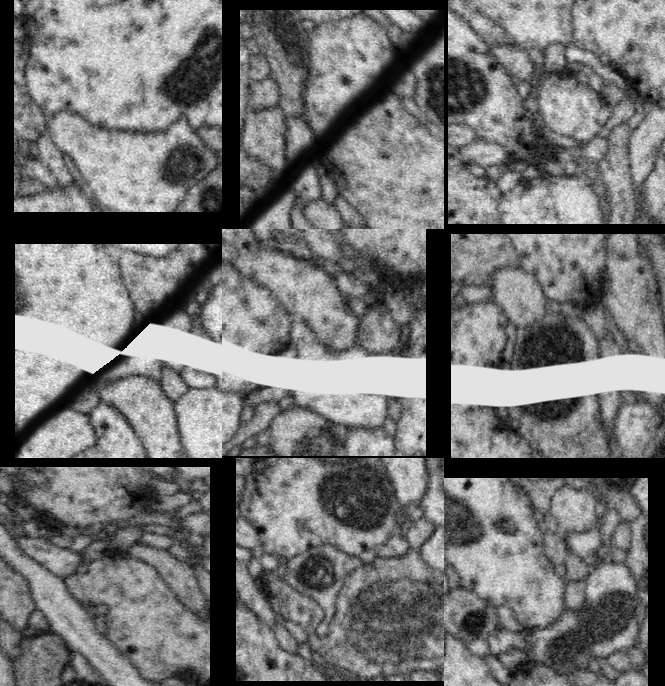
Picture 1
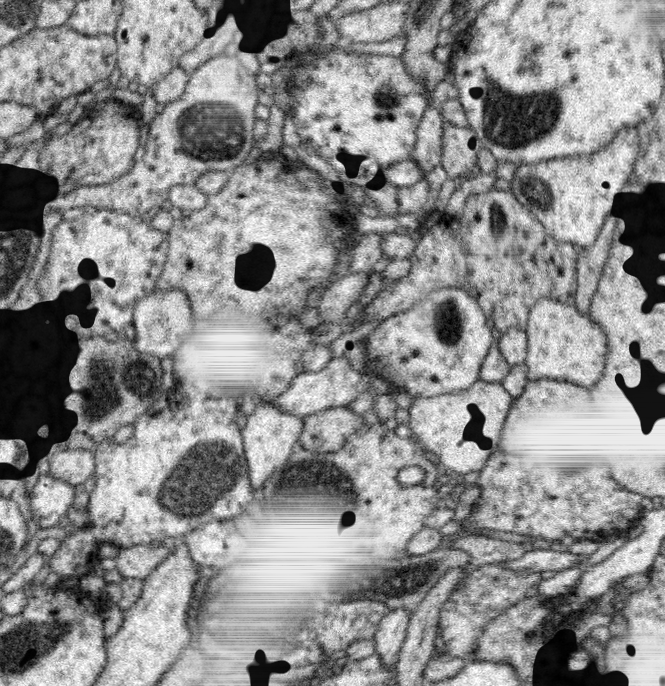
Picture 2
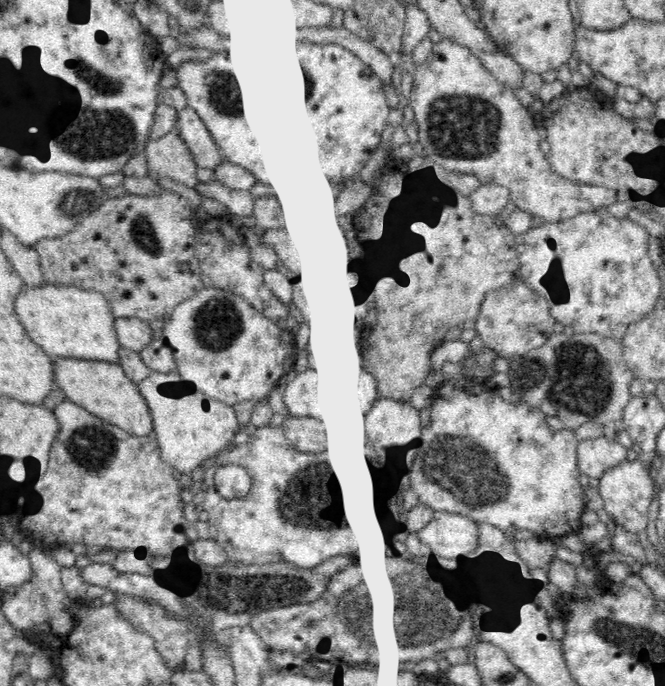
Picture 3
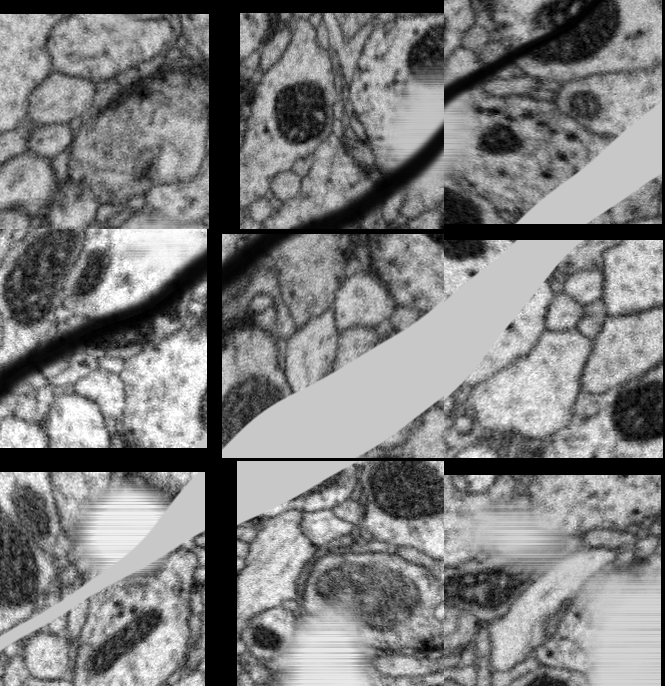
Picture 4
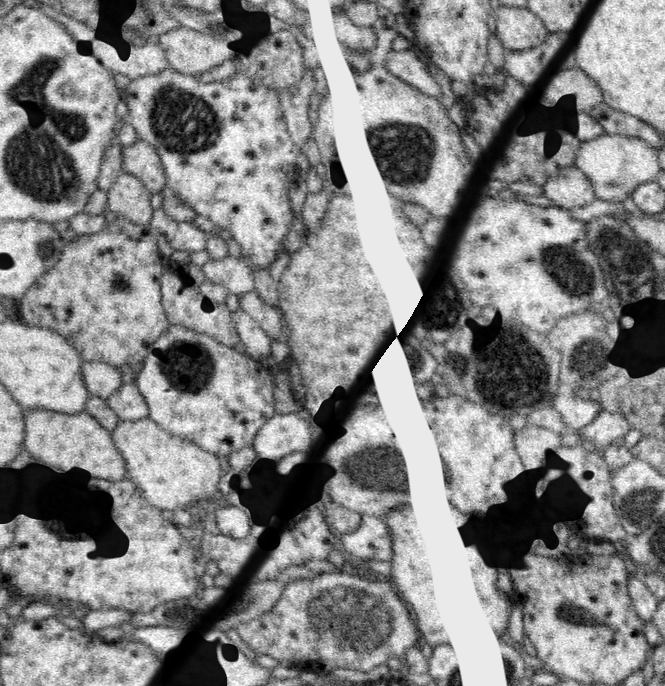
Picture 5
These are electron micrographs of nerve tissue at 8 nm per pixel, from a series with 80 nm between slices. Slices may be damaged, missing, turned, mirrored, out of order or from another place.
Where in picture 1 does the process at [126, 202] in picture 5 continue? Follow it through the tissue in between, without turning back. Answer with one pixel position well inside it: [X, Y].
[264, 135]

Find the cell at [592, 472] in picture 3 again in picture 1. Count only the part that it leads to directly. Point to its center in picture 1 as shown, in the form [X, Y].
[574, 510]

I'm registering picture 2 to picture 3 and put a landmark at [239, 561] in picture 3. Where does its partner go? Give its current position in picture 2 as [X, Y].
[399, 550]

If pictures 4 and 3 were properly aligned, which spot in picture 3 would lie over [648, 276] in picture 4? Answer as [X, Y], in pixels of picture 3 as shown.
[56, 324]

